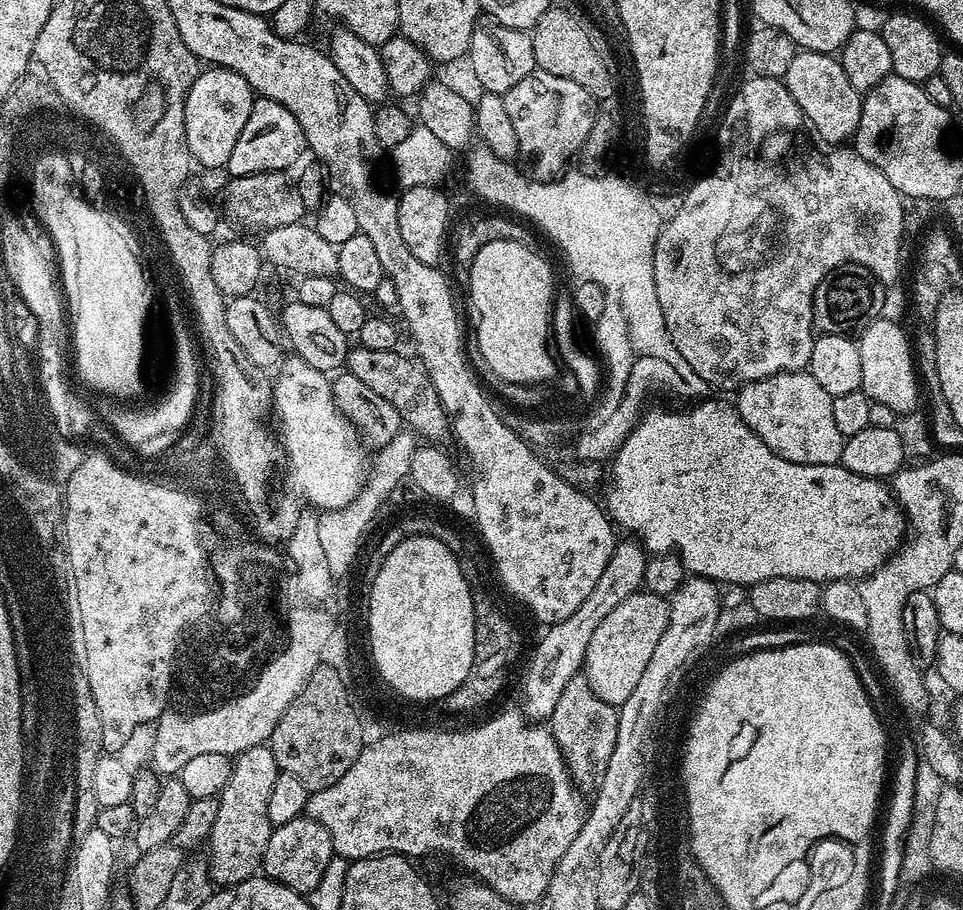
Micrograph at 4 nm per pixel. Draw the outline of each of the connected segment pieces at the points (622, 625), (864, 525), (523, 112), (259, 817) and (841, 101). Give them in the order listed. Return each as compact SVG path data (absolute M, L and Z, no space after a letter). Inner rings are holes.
M641 590L626 598L626 602L618 602L618 606L602 618L590 638L590 646L586 646L582 669L583 676L590 682L590 690L594 690L602 702L619 706L634 694L634 686L642 679L650 654L654 654L654 646L668 624L668 609L669 601L665 597Z
M713 398L693 403L685 412L667 412L664 408L652 408L637 419L635 428L619 441L620 449L612 460L612 473L607 473L608 504L606 511L613 525L625 528L652 554L675 554L693 576L704 576L715 582L751 586L766 578L806 578L817 582L829 580L859 581L872 575L891 558L906 539L906 520L896 503L892 489L884 480L871 480L862 474L854 474L838 464L799 464L782 458L746 422L731 403L719 404Z
M533 70L518 82L510 91L503 93L506 102L506 110L510 113L510 123L518 134L518 146L520 147L519 159L528 163L526 172L533 180L557 179L569 167L568 159L579 153L582 142L586 142L586 134L590 134L594 119L594 101L592 95L578 82L570 82L570 78L558 78L558 74L546 74L539 70Z
M259 744L241 752L232 761L230 782L218 797L218 818L214 830L206 841L206 859L213 881L220 886L241 884L261 871L266 842L270 842L273 824L266 814L266 801L270 799L270 789L274 778L281 772L271 747Z
M797 51L794 62L790 62L790 67L782 78L784 84L790 90L794 102L804 112L804 120L812 123L816 127L816 132L824 140L829 140L829 145L836 146L847 138L855 137L856 129L860 126L860 105L862 103L861 93L850 86L850 78L846 78L846 70L842 70L839 59L835 55L827 52L806 52Z

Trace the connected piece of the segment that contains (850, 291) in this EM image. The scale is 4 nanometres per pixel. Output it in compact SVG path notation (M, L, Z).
M845 262L833 268L818 282L812 299L812 322L815 331L829 336L843 336L863 329L881 315L884 308L885 285L864 262Z

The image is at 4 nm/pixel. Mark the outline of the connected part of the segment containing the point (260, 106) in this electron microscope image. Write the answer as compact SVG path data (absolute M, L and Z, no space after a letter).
M257 99L250 110L250 118L246 118L246 126L242 126L242 134L234 146L234 154L230 154L226 165L229 177L258 174L259 172L282 172L291 169L291 164L306 152L306 141L302 126L286 106L273 100Z

